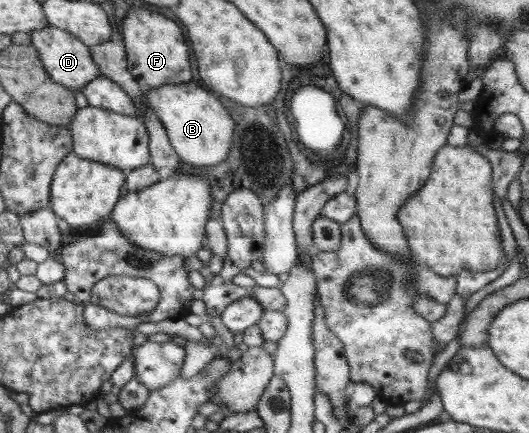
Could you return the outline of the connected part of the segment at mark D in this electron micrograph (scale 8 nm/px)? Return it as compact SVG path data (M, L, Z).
M49 25L45 29L38 29L29 34L32 39L31 45L39 51L48 75L56 83L77 92L82 91L88 82L101 75L99 66L91 55L91 48L71 32Z

